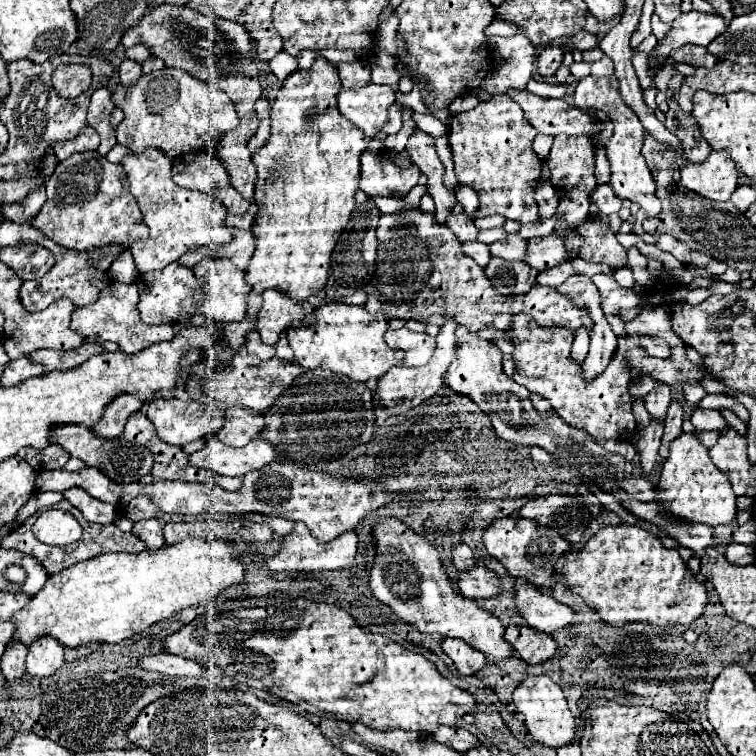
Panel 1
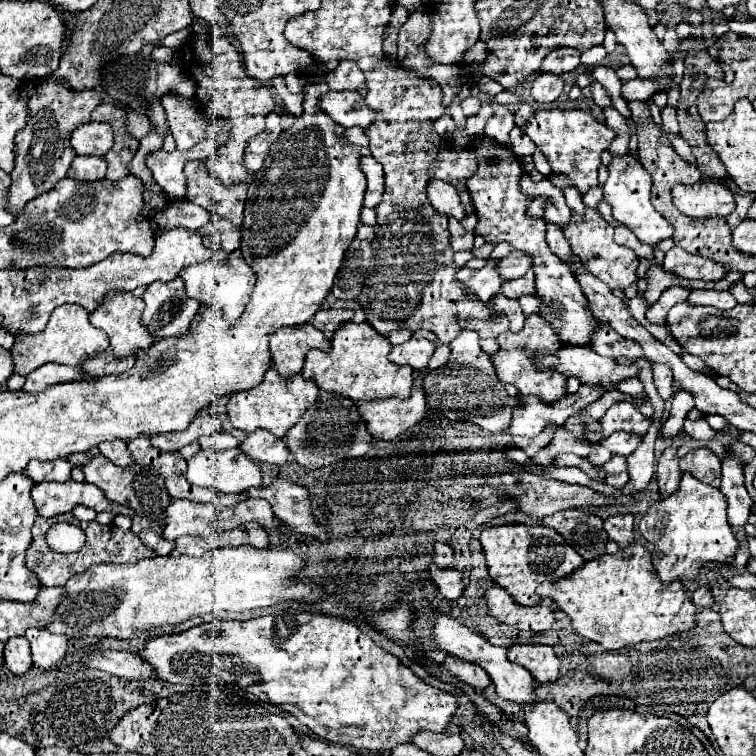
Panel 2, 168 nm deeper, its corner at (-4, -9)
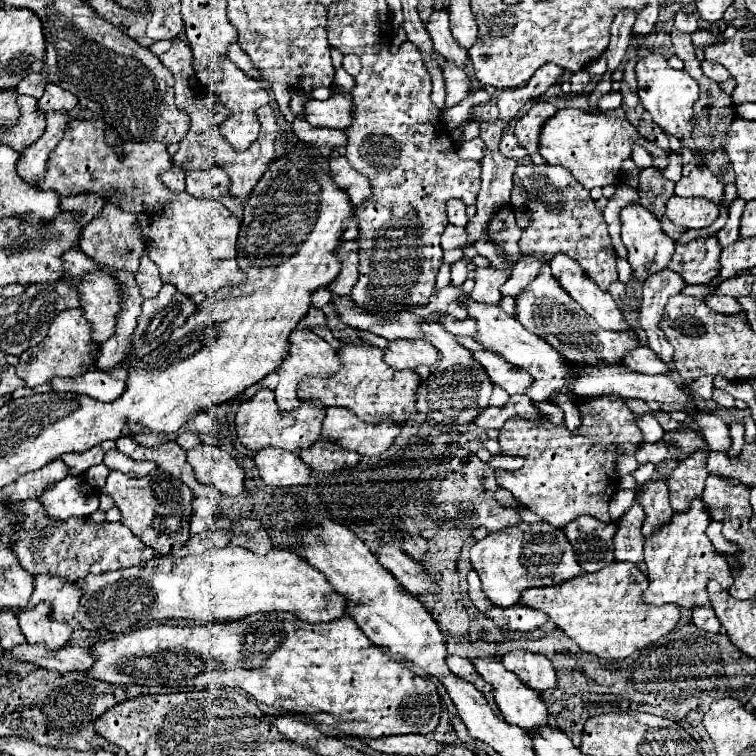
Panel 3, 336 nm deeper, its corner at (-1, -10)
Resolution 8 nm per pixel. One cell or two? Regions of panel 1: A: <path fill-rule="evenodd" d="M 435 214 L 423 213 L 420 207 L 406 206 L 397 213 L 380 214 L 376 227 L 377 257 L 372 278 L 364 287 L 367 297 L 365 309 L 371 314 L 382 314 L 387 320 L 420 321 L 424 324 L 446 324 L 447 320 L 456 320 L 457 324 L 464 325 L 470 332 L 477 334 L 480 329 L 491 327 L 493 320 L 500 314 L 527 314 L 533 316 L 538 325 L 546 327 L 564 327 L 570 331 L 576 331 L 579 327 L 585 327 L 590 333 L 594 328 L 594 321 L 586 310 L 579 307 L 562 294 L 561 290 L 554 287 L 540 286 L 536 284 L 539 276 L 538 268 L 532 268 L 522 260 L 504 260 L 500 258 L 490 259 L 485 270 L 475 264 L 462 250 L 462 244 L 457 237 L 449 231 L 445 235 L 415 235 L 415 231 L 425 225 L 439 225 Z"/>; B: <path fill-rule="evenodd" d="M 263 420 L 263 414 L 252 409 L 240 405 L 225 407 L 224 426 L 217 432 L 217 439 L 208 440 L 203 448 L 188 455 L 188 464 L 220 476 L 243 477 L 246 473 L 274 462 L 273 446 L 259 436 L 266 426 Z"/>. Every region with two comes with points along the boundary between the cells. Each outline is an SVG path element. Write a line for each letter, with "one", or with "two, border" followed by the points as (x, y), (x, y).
A: two, border (484, 270), (490, 284), (503, 294), (523, 293), (536, 284)
B: two, border (259, 437), (240, 447), (230, 446), (216, 439)

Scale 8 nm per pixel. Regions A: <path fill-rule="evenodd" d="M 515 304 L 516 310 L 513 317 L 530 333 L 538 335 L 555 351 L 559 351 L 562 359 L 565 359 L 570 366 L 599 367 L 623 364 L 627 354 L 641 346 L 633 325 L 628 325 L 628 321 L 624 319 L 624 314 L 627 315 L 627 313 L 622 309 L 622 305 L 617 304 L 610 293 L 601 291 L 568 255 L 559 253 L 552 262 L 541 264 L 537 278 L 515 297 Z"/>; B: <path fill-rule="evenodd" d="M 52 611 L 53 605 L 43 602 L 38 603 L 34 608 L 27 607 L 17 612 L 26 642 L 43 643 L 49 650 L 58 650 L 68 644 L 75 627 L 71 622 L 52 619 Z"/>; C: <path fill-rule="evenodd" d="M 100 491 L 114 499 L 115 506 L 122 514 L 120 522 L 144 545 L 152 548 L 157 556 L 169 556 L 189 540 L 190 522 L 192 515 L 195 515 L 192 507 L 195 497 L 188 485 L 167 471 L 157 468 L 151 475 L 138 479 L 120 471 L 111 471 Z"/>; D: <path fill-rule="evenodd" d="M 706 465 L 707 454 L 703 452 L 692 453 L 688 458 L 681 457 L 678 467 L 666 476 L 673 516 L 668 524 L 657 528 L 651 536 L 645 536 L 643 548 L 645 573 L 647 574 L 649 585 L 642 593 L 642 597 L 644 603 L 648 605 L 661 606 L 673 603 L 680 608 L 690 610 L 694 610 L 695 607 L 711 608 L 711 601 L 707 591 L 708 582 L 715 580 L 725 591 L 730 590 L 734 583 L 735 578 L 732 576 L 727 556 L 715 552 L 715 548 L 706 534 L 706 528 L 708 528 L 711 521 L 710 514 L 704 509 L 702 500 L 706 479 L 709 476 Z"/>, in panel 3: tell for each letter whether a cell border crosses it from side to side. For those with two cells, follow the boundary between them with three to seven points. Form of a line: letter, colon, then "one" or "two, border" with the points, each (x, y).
A: two, border (549, 263), (551, 275), (559, 286), (601, 326), (611, 330), (632, 329)
B: one
C: one
D: two, border (701, 500), (695, 498), (687, 510), (677, 511), (673, 514)

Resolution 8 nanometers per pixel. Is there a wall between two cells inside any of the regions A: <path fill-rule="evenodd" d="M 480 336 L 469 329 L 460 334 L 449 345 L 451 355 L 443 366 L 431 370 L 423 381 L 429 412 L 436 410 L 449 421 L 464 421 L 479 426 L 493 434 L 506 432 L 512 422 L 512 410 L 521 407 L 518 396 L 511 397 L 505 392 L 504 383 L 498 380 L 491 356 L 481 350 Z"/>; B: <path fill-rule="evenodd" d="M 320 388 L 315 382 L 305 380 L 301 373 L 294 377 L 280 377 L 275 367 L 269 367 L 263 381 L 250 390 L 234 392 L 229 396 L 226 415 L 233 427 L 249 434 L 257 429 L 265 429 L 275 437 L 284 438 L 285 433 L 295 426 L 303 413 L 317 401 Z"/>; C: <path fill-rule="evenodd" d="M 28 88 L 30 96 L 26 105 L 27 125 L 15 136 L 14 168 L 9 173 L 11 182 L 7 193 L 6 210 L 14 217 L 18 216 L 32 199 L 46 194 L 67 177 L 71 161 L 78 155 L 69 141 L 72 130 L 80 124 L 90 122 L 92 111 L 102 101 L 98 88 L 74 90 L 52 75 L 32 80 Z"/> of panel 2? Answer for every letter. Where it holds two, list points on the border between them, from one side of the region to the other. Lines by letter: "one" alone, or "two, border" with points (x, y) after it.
A: one
B: one
C: one

